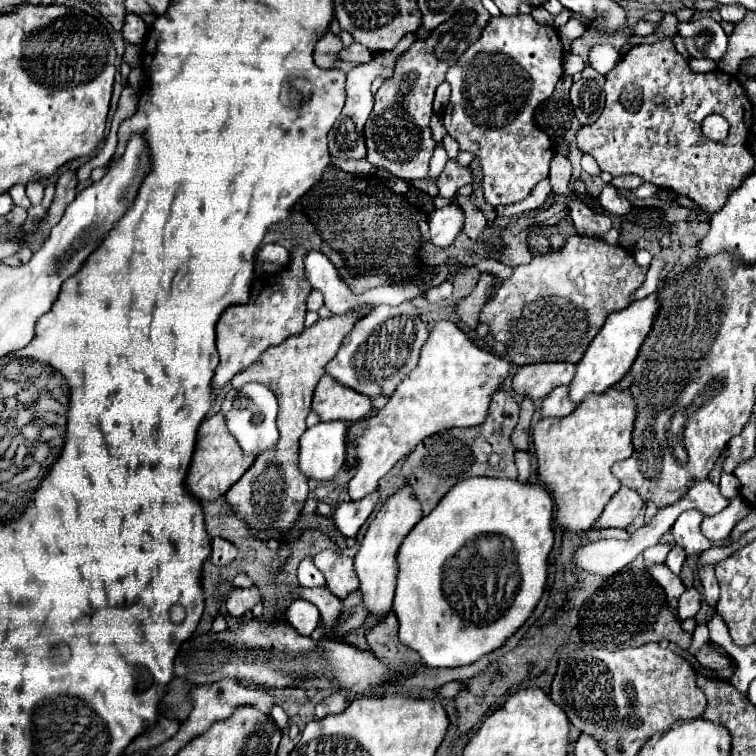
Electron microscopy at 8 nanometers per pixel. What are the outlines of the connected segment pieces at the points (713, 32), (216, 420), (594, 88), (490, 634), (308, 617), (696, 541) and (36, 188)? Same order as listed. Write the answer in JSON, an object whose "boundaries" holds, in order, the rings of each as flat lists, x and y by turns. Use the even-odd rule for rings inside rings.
{"boundaries":[[[712,17,680,23,680,37,684,39,690,57,720,61,728,47,728,35]],[[216,413,212,417,208,417,198,431,198,443,196,443,190,473,186,479,186,487,196,499,214,501,216,497,224,495,244,475,244,471,250,469,252,463,254,463,254,459,250,459,250,455,242,455,238,441,234,441,234,435,230,435,230,431,226,427,226,417]],[[586,67,580,81,574,81,570,87,570,101,582,125,594,123,604,109,604,77]],[[478,477,478,479,466,479,462,483,458,483,452,491,446,493,446,497,442,499,442,503,438,503,438,507,422,517,418,521,418,525,408,533,408,537,404,539,400,553,398,553,398,583,396,583,396,597,394,597,394,613,400,621,400,639,402,643,406,643,408,647,412,647,426,665,430,667,462,667,462,665,472,665,476,663,482,655,496,651,498,647,506,645,506,641,528,621,528,617,532,615,532,611,536,609,538,601,544,595,544,587,546,587,546,579,548,579,548,555,554,547,554,531,552,531,552,515,554,511,554,501,548,493,548,489,540,483,522,483,518,479,486,479,486,477],[504,539,510,539,512,543,512,551,504,551]],[[296,599,288,609,286,609,286,619,288,623,298,629,300,635,306,635,310,637,312,631,318,627,318,621,320,621,320,615,318,615,318,609,306,601,306,599]],[[690,509,690,511,684,511,674,527,672,527,672,533,676,537,676,543,680,547,684,547,686,555,692,557,692,555,700,555,702,551,710,549,710,547,722,547,729,544,731,536,729,535,726,539,718,542,711,542,702,535,700,531,700,523,702,523,704,515,696,509]],[[28,183,26,191,28,191,28,197,30,197,32,205,40,205,42,203,42,197,44,197,44,185,42,183]]]}

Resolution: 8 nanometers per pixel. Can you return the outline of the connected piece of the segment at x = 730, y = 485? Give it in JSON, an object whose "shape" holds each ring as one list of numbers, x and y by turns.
{"shape":[[722,473,722,479,720,479,720,491,726,499,734,499,740,495,740,483,734,475,726,475]]}

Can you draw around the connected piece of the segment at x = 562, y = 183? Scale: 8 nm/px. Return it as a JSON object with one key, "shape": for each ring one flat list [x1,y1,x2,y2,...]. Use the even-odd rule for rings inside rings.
{"shape":[[556,153,552,163,550,163,550,181,552,181,552,191,564,191,566,187,570,187,570,177,572,177,572,165,568,161,568,157]]}

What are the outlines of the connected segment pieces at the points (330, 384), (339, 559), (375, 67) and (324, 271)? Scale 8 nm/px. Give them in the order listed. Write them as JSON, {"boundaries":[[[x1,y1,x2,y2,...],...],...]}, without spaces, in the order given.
{"boundaries":[[[324,375,314,391,312,409,322,421,360,421,372,411,370,397,338,383,330,375]],[[320,551,314,559,314,565,324,573,326,587,340,599,346,599,352,591,358,589,358,577,354,571,354,559,336,555,334,551]],[[406,35,394,51,390,53,384,53,384,55,374,55,374,59,366,65,356,65,352,71,348,71,346,75,346,103,344,103,344,109,340,113,340,117,336,119,334,127,330,129,330,135,328,135,328,141,330,141,330,155,334,157,346,157,346,159,366,159,366,141,364,141,364,125,368,121,368,115,372,113,372,105,374,105,374,97,370,93,370,85,372,85,372,79,378,77,378,73,384,69,384,67,392,67,398,59,400,53,404,53,412,43,414,43,416,35]],[[310,251,304,261,308,281,314,289,324,293,324,305,334,315,344,315,362,307,362,295,352,293,352,289,342,281,338,267,322,251]]]}

